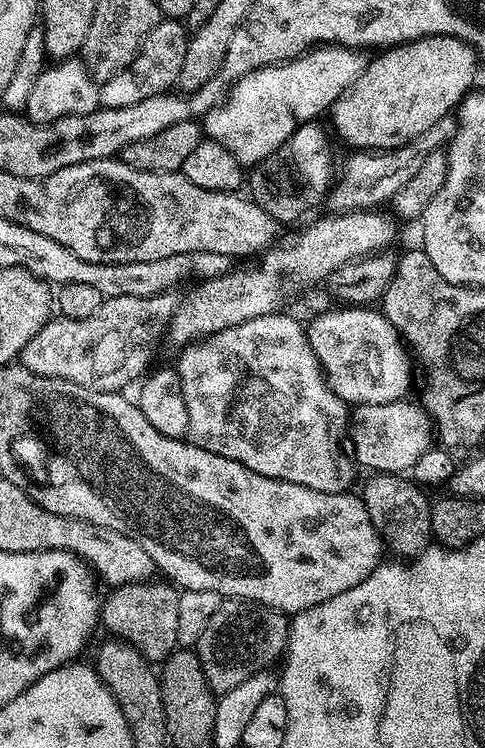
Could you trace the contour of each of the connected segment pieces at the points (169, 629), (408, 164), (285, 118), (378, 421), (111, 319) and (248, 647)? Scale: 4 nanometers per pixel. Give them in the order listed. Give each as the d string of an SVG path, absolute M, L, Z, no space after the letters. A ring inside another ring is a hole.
M141 582L113 587L108 601L102 604L102 624L112 631L109 633L131 648L137 648L149 662L163 662L178 648L176 639L180 592L171 583L156 583Z
M451 115L443 116L426 134L422 134L417 140L411 140L401 148L389 148L387 150L356 150L351 153L352 157L344 164L344 169L339 169L334 183L326 197L327 211L332 214L344 212L362 212L365 210L376 210L387 205L414 174L418 174L422 162L431 152L443 149L452 139L456 132L457 121Z
M316 46L297 56L294 60L286 60L283 64L267 64L265 68L255 68L252 72L245 73L244 76L240 77L231 87L229 87L232 89L229 90L228 97L226 97L225 100L223 97L219 103L213 105L206 111L202 118L203 135L209 140L216 140L220 145L226 146L226 150L230 150L230 154L234 154L234 158L238 158L238 162L241 166L249 166L248 164L256 164L252 166L263 165L268 157L273 156L302 125L313 123L317 118L320 118L316 116L322 115L323 112L325 115L325 113L331 109L332 103L356 81L358 74L362 74L362 70L366 63L365 57L362 58L360 56L363 55L355 48L346 48L343 46Z
M407 399L386 402L385 404L362 404L350 416L350 448L357 465L364 464L373 473L391 472L404 474L412 469L414 462L434 446L434 425L431 416L419 403L408 404Z
M168 294L146 298L110 296L105 299L103 306L97 312L90 314L90 318L71 320L60 316L49 319L48 323L42 326L42 330L38 330L38 334L34 334L30 342L26 342L18 357L19 363L35 376L62 378L66 382L74 382L78 386L86 386L99 392L120 392L131 380L139 381L145 375L152 351L155 350L156 343L165 337L168 323L172 320L174 307L172 298Z
M251 602L221 603L214 618L210 618L210 623L206 625L206 630L202 630L202 638L198 638L194 649L213 693L234 690L234 686L246 682L250 674L271 669L272 663L285 655L289 627L289 617L285 613L275 612L273 608Z

